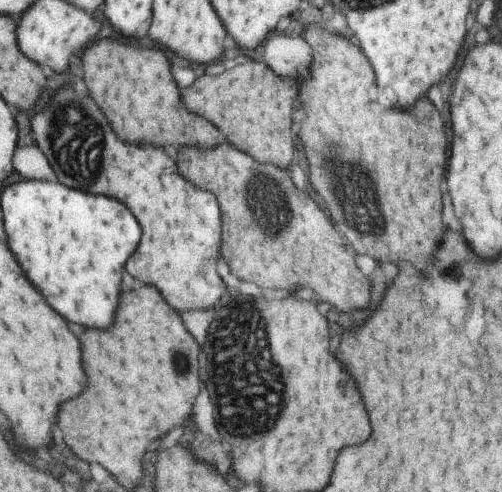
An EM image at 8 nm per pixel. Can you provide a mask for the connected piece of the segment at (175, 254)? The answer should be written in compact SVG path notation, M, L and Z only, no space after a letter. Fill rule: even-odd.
M73 88L57 96L49 110L35 118L33 128L61 182L83 192L119 198L133 212L143 230L139 250L127 266L133 278L159 286L179 314L211 308L227 292L217 274L222 213L218 199L183 180L163 150L123 144L93 98L79 98Z

